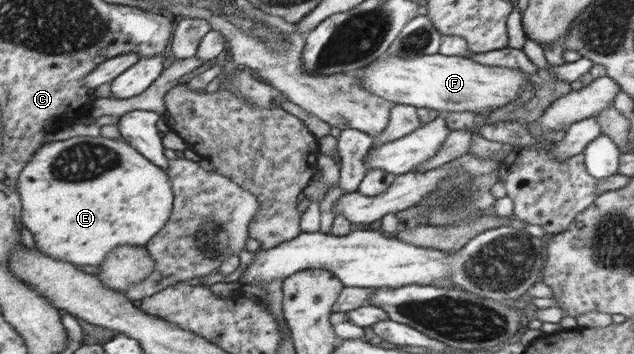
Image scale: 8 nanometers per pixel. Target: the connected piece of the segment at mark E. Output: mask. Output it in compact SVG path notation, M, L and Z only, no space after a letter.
M99 135L97 137L74 136L66 140L44 144L23 169L18 189L20 189L18 192L22 193L22 203L24 203L24 213L26 213L26 227L34 233L38 249L44 251L46 255L54 257L54 259L70 261L70 263L76 263L76 265L100 265L100 263L104 263L104 255L108 255L118 245L146 245L154 235L158 235L165 228L174 211L173 182L170 181L166 170L150 161L149 158L144 157L142 153L128 142L125 142L124 139L111 139Z

